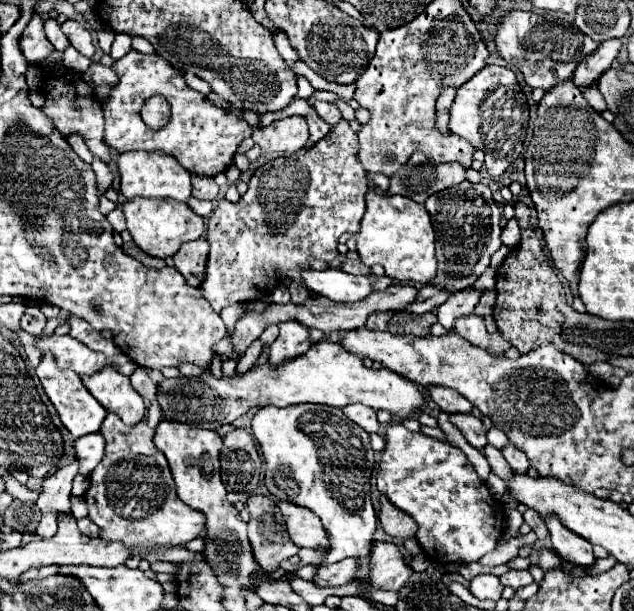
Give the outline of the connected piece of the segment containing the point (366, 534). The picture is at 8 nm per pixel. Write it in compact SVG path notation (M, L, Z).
M291 405L291 407L261 407L253 417L253 435L261 445L261 453L265 459L265 487L275 499L289 501L301 507L311 509L323 523L323 529L329 535L329 555L327 561L335 563L345 557L357 559L357 571L353 581L369 585L369 559L371 559L371 543L373 533L377 529L375 509L369 497L369 479L375 465L375 453L369 447L369 433L359 425L351 423L341 409L327 405Z

